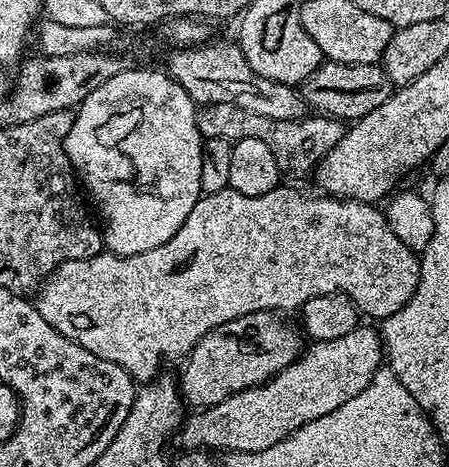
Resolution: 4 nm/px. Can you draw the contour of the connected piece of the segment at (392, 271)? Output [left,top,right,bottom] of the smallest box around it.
[34,183,420,383]

